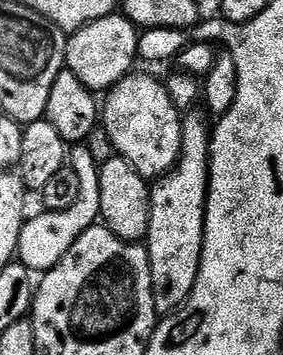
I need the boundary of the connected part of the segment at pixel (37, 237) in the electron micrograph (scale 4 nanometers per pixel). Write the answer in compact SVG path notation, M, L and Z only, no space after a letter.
M76 146L70 152L71 167L77 169L80 174L80 197L74 206L70 206L61 212L44 212L25 223L20 235L20 251L18 253L19 263L25 264L32 269L33 273L43 274L56 265L82 238L85 230L93 227L100 220L100 170L98 160L92 157L88 146Z

